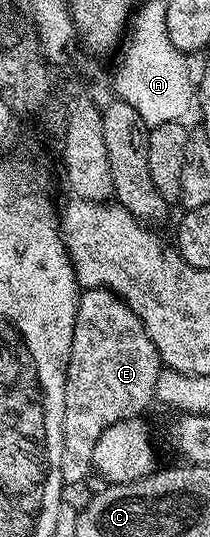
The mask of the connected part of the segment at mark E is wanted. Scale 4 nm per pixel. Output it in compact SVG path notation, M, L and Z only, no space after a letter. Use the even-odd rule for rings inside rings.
M88 288L81 293L76 320L72 323L70 362L66 365L64 388L64 452L60 456L60 472L67 487L92 474L96 442L108 428L112 428L112 424L139 417L143 413L141 410L148 409L150 402L155 401L156 380L163 370L156 344L152 344L144 324L134 315L132 308L128 308L126 301L105 288Z

